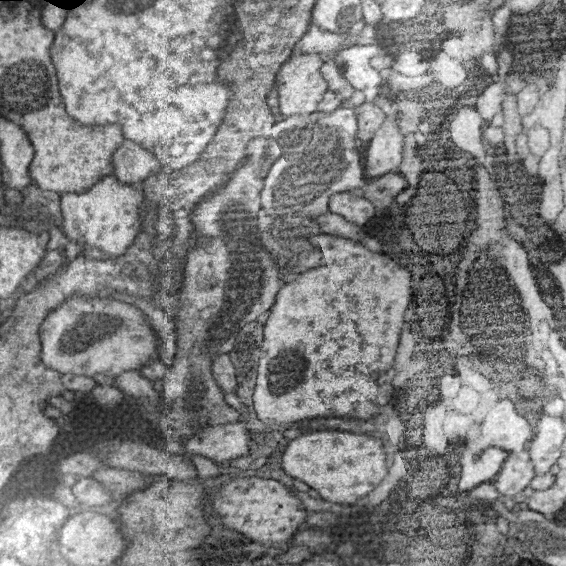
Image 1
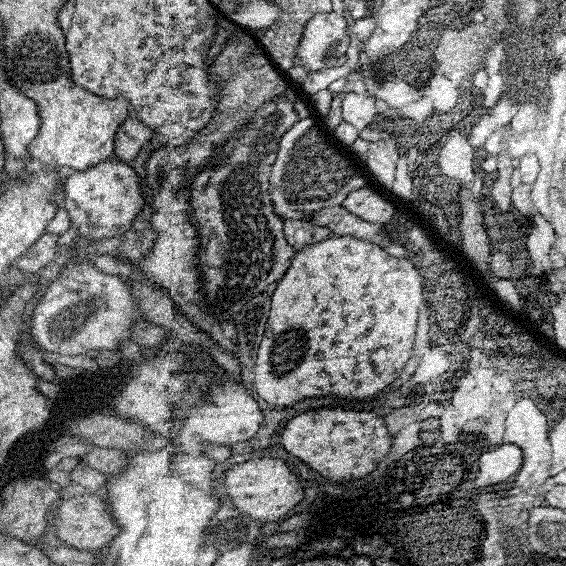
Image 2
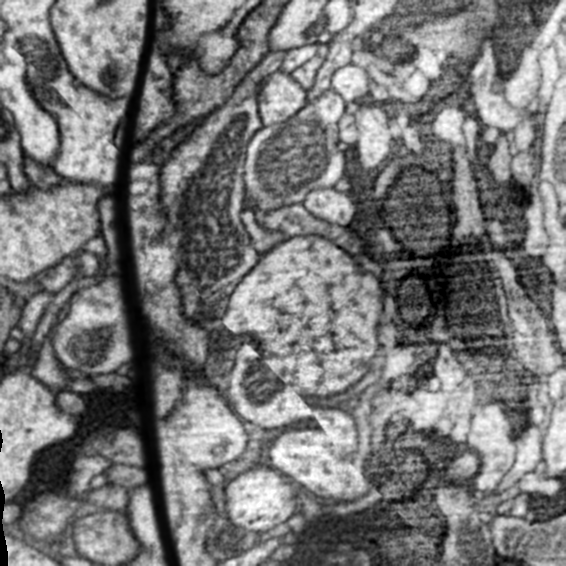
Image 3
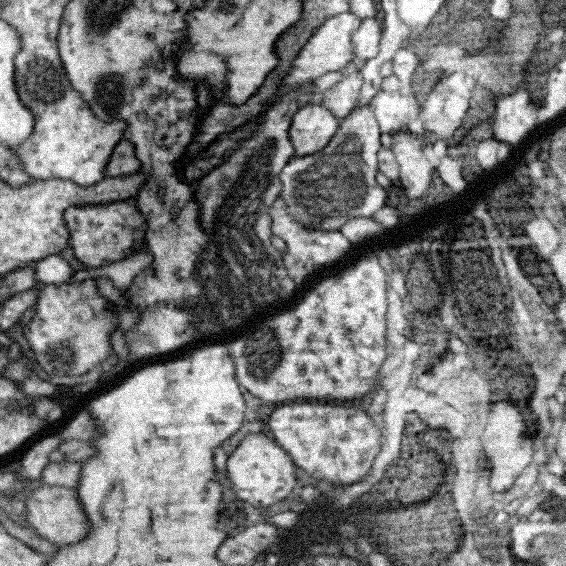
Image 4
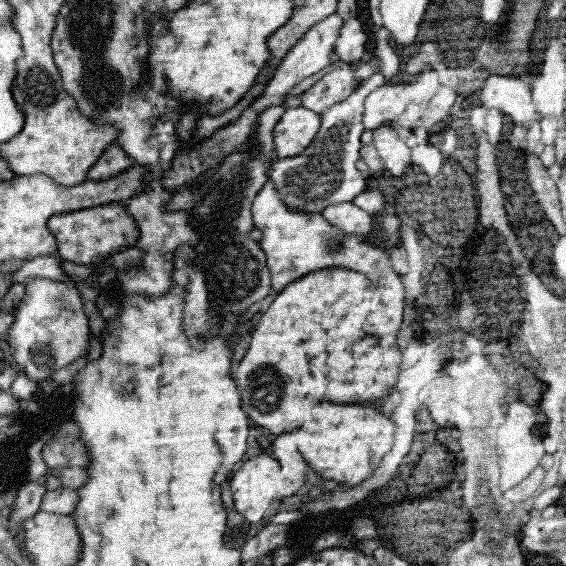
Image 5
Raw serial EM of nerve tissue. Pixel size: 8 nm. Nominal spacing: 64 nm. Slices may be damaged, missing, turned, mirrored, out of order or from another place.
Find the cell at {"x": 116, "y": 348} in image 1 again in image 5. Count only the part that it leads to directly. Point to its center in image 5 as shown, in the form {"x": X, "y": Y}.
{"x": 50, "y": 331}

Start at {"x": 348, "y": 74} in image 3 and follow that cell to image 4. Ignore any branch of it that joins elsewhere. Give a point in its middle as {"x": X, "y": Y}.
{"x": 392, "y": 111}

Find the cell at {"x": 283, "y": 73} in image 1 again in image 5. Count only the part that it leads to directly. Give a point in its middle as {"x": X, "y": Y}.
{"x": 297, "y": 129}

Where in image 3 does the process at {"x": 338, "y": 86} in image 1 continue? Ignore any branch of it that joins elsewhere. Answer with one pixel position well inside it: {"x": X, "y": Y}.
{"x": 305, "y": 76}

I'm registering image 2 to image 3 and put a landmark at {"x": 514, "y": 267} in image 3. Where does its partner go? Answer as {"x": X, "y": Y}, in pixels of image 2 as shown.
{"x": 517, "y": 296}

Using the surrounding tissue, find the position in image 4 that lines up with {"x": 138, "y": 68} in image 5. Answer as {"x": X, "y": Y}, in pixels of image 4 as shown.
{"x": 149, "y": 64}

